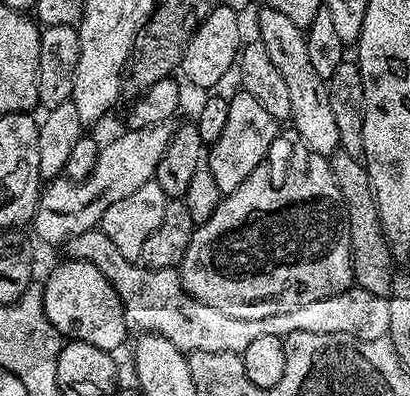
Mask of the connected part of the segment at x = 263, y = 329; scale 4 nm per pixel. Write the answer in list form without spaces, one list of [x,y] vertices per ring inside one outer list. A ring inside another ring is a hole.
[[[95,227],[71,237],[65,242],[65,249],[67,258],[92,263],[96,271],[100,271],[100,275],[112,283],[122,300],[126,320],[133,328],[135,325],[142,333],[154,333],[168,339],[172,347],[187,355],[196,351],[241,355],[254,340],[263,335],[276,335],[285,339],[296,331],[312,331],[316,335],[338,333],[341,337],[355,337],[357,341],[380,339],[390,332],[387,298],[372,295],[372,291],[357,287],[298,305],[292,311],[277,313],[268,319],[236,319],[190,294],[182,286],[177,268],[147,269],[138,261],[124,259],[124,255],[120,255],[120,250],[114,246],[112,239],[108,239],[108,235],[102,233],[101,228]]]

